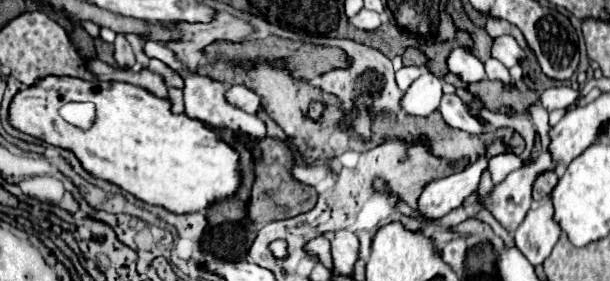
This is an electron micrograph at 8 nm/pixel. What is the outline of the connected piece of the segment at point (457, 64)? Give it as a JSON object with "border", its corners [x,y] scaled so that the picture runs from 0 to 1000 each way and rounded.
{"border":[[[748,167],[738,181],[731,210],[731,246],[744,267],[751,267],[761,295],[777,295],[790,288],[797,274],[793,231],[761,167]]]}

